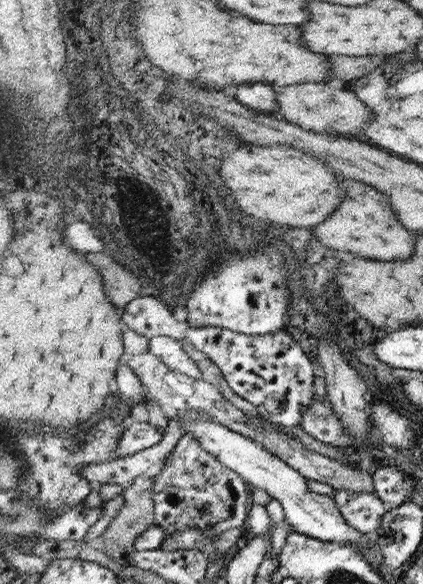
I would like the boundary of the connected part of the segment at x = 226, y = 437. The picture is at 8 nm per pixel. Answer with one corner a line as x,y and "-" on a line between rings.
198,419
186,426
186,432
193,433
203,446
217,456
231,470
243,476
247,485
258,486
277,499
283,507
286,522
298,533
306,534
324,541
356,542
361,548
375,546
376,534
359,532
348,525
334,499
327,495
312,492
307,487
307,479
291,465
282,462
253,439
232,431
219,421

